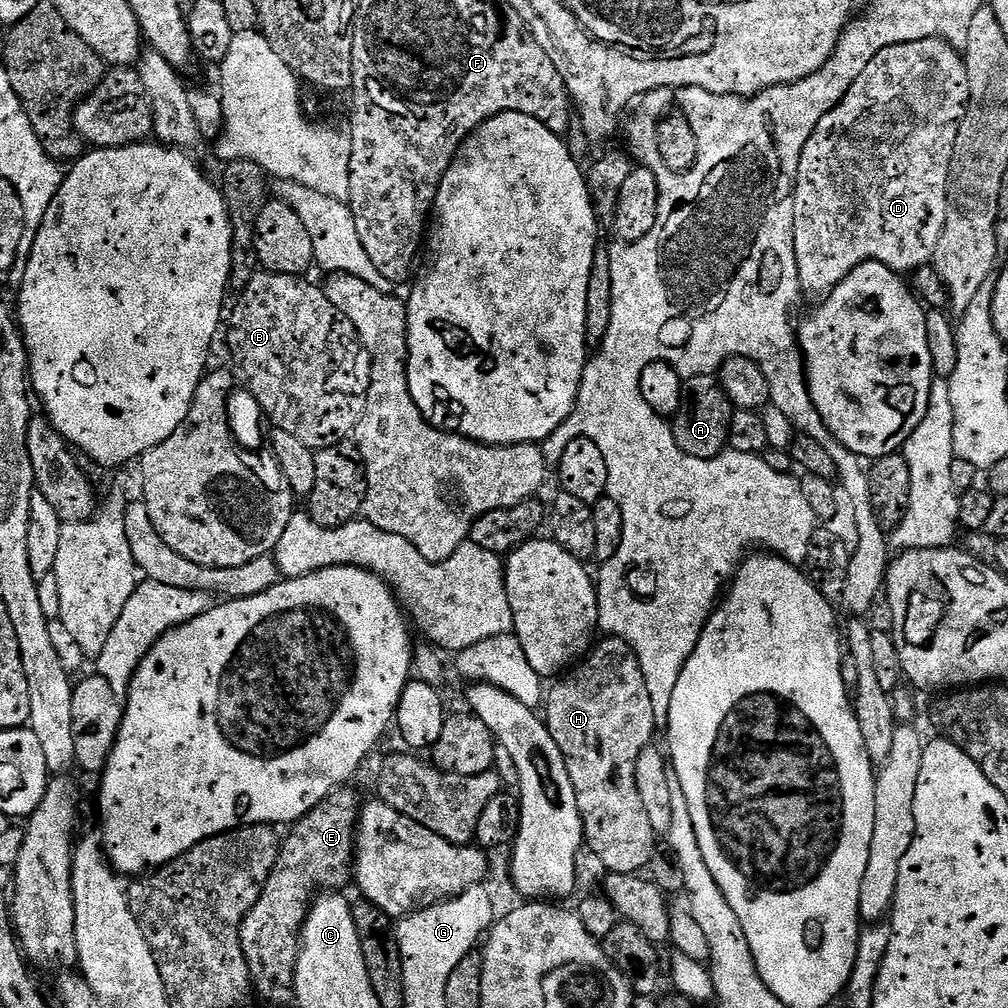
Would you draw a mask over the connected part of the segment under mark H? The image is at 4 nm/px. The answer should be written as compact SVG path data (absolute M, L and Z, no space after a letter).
M608 636L604 638L600 645L598 644L591 649L587 659L577 663L563 678L557 679L553 683L557 683L553 688L551 685L550 691L546 696L546 708L548 704L546 723L550 734L554 738L554 742L558 742L558 750L562 750L562 758L566 762L566 770L570 774L570 782L574 782L574 794L578 798L578 810L580 811L582 826L584 827L584 843L586 847L602 858L602 862L605 863L609 873L630 876L643 873L651 865L652 855L658 843L658 833L654 830L654 826L650 826L650 818L646 815L646 806L642 806L642 794L638 794L638 782L636 781L638 758L642 754L642 750L653 743L652 735L658 731L658 725L654 718L650 694L646 690L646 678L642 678L642 666L638 666L638 658L634 654L634 650L626 641L620 640L616 636Z

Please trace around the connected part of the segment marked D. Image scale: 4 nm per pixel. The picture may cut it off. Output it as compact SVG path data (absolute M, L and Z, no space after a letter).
M931 36L918 42L906 42L898 46L886 46L868 63L866 70L858 74L858 82L850 86L846 98L834 106L814 126L814 134L810 134L810 142L802 150L802 158L798 162L796 188L792 191L794 202L794 254L798 262L798 278L800 291L808 292L815 298L823 298L832 291L838 282L842 282L858 266L873 260L891 268L893 272L911 274L918 268L931 265L934 250L938 250L938 238L942 238L942 230L946 226L948 213L948 175L950 162L954 158L954 142L958 138L958 130L962 118L970 102L970 78L966 74L963 55L953 44L946 43L942 38Z

